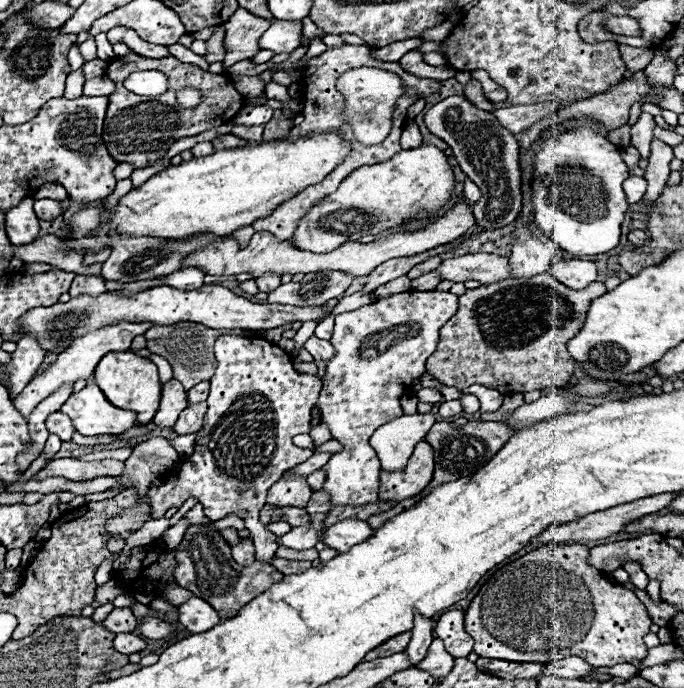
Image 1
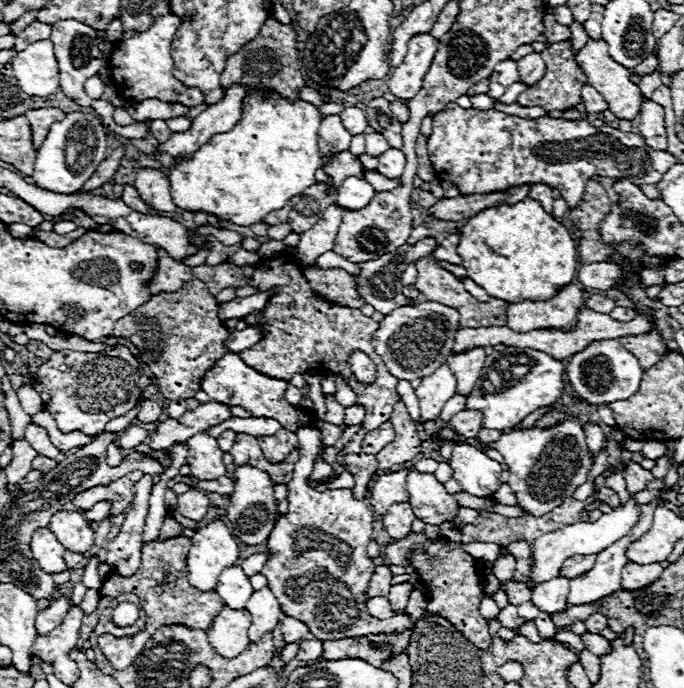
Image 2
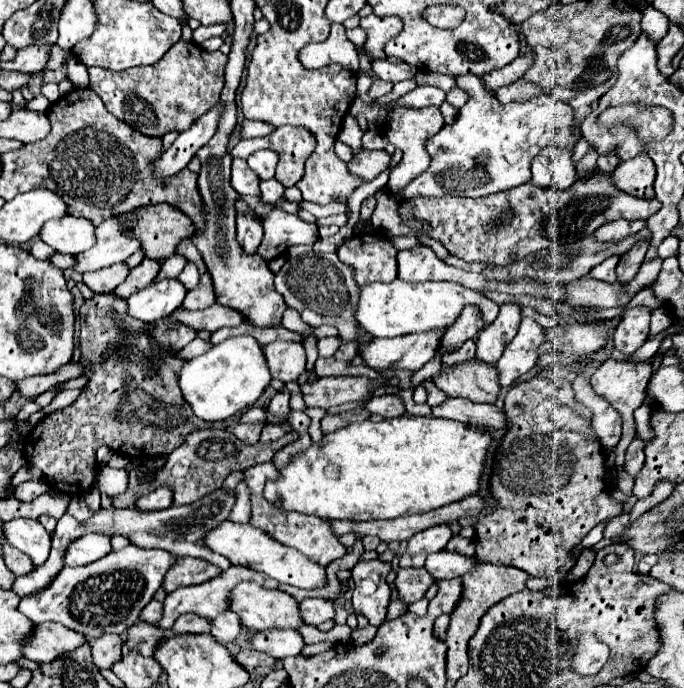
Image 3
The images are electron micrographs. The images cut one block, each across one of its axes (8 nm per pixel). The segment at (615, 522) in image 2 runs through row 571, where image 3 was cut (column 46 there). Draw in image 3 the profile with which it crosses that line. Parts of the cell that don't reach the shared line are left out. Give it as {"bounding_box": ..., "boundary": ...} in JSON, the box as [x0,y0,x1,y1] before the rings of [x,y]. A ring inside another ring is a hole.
{"bounding_box":[4,520,50,568],"boundary":[[[10,520],[4,522],[4,536],[20,552],[28,554],[34,568],[42,566],[50,554],[50,534],[38,520]]]}

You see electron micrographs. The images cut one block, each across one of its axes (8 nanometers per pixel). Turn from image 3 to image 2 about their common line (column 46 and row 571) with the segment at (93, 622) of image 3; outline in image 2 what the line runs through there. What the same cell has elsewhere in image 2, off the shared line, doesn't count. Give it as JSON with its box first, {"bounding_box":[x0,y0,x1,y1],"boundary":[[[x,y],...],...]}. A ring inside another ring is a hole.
{"bounding_box":[568,500,664,606],"boundary":[[[656,500],[652,504],[646,504],[642,506],[642,518],[640,522],[630,530],[630,534],[626,534],[624,538],[616,540],[612,546],[608,546],[606,550],[602,550],[598,556],[596,556],[596,562],[592,566],[592,570],[588,570],[588,574],[582,574],[580,578],[572,578],[570,580],[570,592],[568,592],[568,604],[570,606],[576,606],[576,604],[590,604],[590,602],[596,602],[604,596],[610,596],[612,592],[620,590],[620,578],[622,578],[622,568],[624,564],[628,562],[626,558],[626,548],[636,542],[642,534],[646,534],[646,530],[650,530],[652,526],[652,514],[654,514],[654,506],[658,504],[664,504],[664,500]]]}

